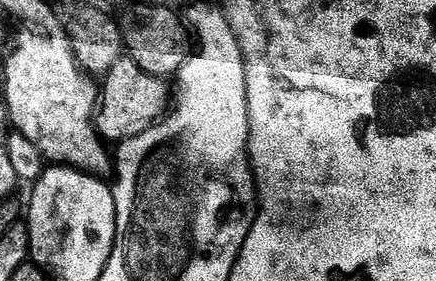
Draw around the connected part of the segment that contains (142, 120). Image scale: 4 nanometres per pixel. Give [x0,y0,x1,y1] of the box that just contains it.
[97,56,168,143]

